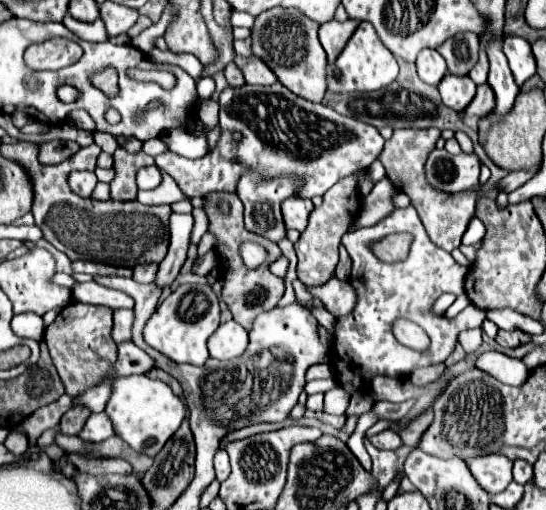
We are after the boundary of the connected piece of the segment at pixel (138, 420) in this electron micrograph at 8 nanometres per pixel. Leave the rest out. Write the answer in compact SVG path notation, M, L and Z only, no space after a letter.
M129 375L115 379L105 413L111 419L117 437L137 453L155 457L185 419L185 405L163 381L149 379L147 375Z

